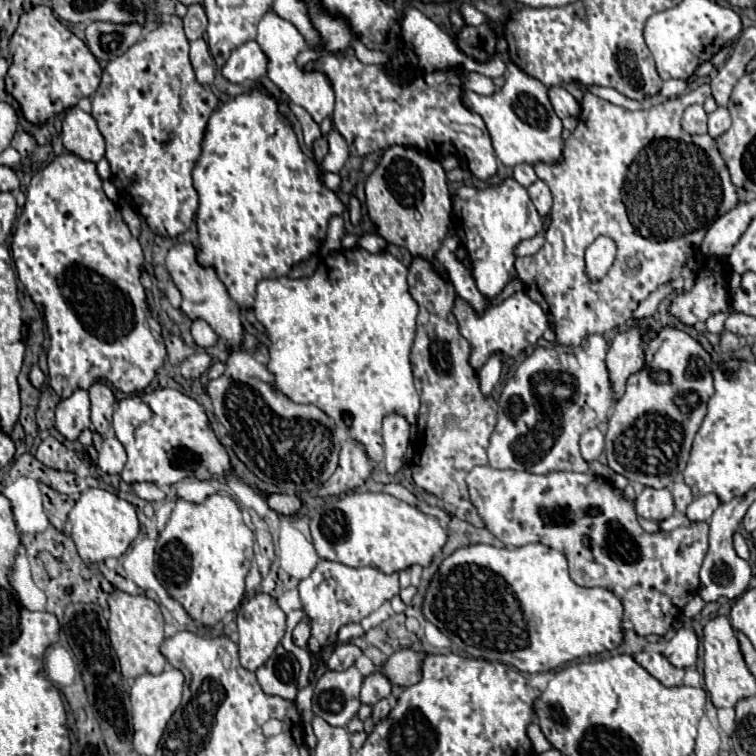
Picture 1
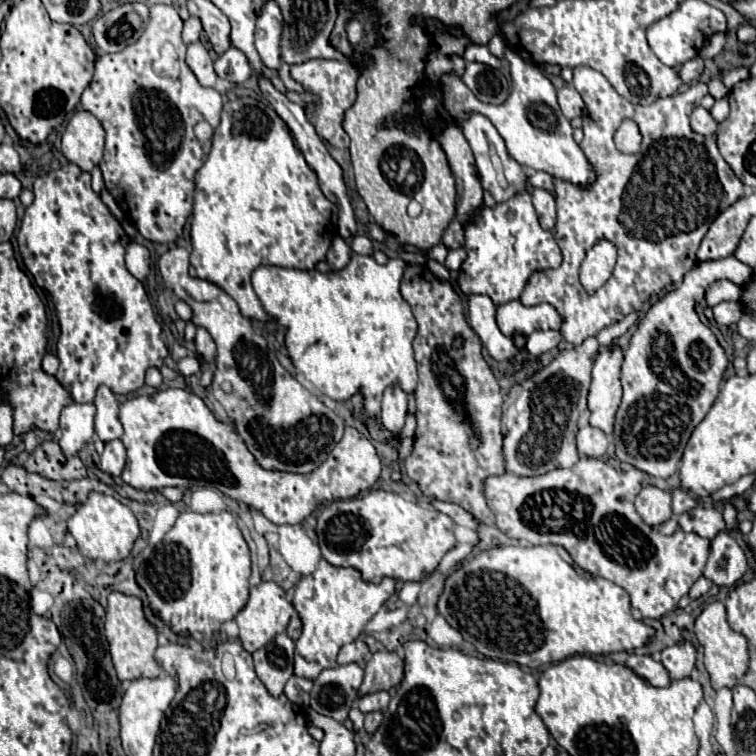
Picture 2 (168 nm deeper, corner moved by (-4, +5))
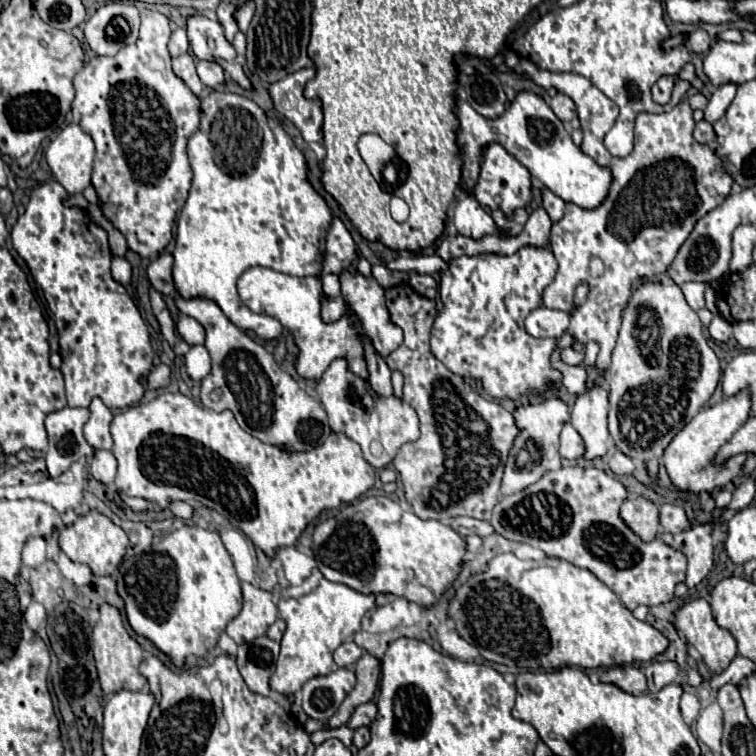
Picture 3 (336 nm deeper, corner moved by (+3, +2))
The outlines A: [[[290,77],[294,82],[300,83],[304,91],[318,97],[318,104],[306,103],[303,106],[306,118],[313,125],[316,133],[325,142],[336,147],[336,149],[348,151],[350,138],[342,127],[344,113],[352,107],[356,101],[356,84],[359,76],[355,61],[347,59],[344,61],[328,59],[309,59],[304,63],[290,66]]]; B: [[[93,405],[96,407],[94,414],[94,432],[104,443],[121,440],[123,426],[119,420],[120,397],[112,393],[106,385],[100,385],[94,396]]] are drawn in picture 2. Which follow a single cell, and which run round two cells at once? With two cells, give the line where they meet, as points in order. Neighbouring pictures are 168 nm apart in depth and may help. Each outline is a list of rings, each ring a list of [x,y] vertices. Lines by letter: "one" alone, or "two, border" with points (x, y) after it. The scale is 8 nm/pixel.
A: one
B: one

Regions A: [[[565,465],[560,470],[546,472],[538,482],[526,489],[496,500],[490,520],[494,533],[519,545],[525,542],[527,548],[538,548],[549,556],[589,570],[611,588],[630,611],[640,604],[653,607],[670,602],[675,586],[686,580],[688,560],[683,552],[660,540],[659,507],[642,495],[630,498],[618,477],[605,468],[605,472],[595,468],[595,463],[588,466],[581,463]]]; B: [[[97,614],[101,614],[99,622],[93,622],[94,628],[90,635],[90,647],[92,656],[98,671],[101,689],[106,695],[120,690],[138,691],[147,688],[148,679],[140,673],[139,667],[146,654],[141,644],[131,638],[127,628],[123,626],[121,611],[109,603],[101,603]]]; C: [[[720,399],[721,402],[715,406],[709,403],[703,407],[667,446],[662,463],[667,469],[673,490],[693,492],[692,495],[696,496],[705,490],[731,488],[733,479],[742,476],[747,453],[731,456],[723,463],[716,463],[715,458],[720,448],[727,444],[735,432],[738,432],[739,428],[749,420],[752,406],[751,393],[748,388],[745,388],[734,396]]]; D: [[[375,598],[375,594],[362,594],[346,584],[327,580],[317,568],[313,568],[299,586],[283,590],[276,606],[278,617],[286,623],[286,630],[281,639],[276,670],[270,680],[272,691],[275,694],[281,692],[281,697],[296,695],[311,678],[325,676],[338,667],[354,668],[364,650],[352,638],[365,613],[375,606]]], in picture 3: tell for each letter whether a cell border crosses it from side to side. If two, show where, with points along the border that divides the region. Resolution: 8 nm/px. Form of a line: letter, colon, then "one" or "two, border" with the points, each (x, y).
A: two, border (628, 498), (619, 508), (620, 517), (643, 540), (658, 538)
B: one
C: one
D: two, border (351, 639), (346, 639), (332, 653), (335, 667)

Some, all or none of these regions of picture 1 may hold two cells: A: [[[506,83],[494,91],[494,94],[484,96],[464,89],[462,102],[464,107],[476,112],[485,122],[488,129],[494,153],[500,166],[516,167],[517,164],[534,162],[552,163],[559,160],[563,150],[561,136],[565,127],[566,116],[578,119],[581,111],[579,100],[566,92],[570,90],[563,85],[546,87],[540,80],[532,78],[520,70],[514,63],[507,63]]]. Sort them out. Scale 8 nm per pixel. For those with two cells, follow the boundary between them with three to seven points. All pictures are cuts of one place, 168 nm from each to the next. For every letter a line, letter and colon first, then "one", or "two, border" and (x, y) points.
A: two, border (547, 87), (546, 93), (552, 109), (564, 122)

